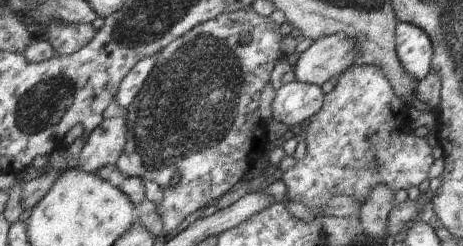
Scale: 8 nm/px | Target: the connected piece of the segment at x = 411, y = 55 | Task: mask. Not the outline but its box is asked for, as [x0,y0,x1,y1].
[397,22,434,79]

